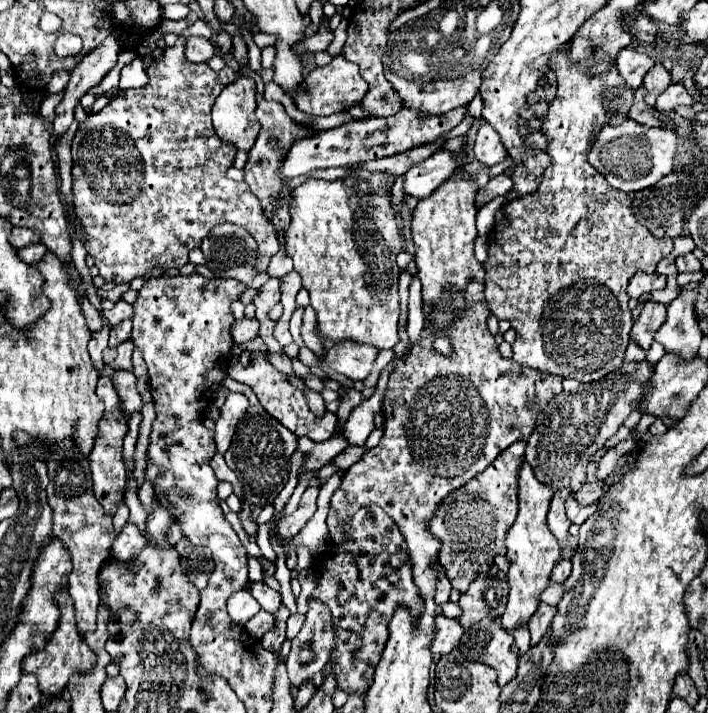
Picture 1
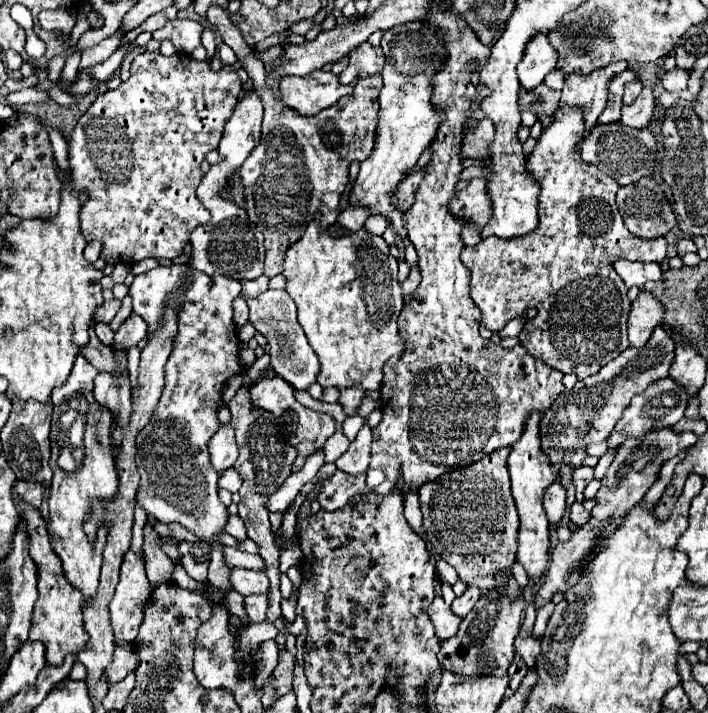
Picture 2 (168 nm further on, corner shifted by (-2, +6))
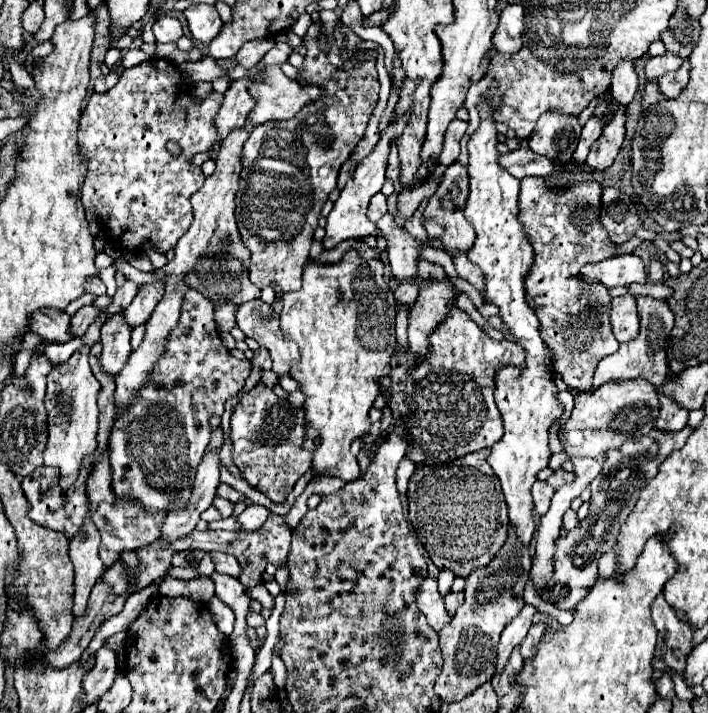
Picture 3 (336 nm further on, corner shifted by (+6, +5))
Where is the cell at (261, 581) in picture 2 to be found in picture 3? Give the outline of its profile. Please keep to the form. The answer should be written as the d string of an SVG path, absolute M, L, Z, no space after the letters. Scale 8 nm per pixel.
M211 552L211 558L213 558L213 564L215 564L217 572L223 572L223 574L229 574L229 576L235 576L235 578L239 576L241 566L235 560L235 556L223 554L223 552Z

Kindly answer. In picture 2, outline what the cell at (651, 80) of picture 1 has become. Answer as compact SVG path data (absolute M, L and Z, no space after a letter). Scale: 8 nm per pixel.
M643 87L641 95L635 99L635 103L631 105L623 105L623 113L621 113L621 123L627 127L635 127L635 129L643 129L651 123L653 117L653 87Z

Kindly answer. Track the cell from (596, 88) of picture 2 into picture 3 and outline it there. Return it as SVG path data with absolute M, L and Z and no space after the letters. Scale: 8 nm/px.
M547 112L539 118L527 148L553 162L569 162L579 142L581 126L577 116Z

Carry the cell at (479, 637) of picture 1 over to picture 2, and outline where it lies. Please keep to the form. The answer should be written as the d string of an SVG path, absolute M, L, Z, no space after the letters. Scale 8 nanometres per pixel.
M489 591L481 595L473 611L467 617L463 617L457 635L441 643L441 653L437 655L441 661L441 667L453 673L461 673L465 677L467 673L469 675L497 675L497 677L505 675L513 659L513 641L521 629L519 621L521 621L523 609L525 609L523 597L511 603L505 595L497 591Z

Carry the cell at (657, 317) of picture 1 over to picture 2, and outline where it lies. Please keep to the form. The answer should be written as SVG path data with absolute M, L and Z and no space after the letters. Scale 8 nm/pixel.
M641 291L639 297L633 301L633 307L629 313L629 325L627 325L629 343L633 347L643 347L649 341L653 329L663 325L661 321L663 315L665 315L665 309L661 309L661 303L647 291Z

